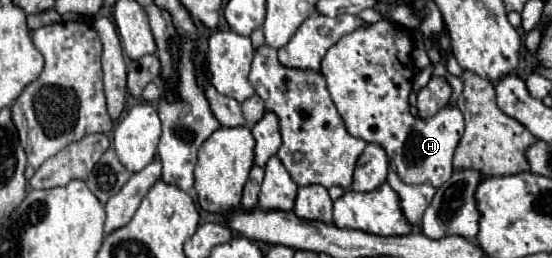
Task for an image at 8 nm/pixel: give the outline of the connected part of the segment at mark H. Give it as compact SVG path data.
M386 18L356 28L354 32L342 36L338 44L334 44L326 56L322 58L322 76L326 78L330 96L338 108L338 114L342 116L348 134L362 138L366 142L378 144L388 154L388 184L390 188L400 196L400 208L406 216L406 220L414 228L422 228L422 214L430 206L436 190L448 182L454 174L452 168L452 156L458 146L458 140L464 132L464 118L458 108L442 108L432 118L416 118L410 114L408 96L412 92L412 78L414 78L414 62L412 62L412 50L414 50L414 38L412 32L406 26L394 24Z

